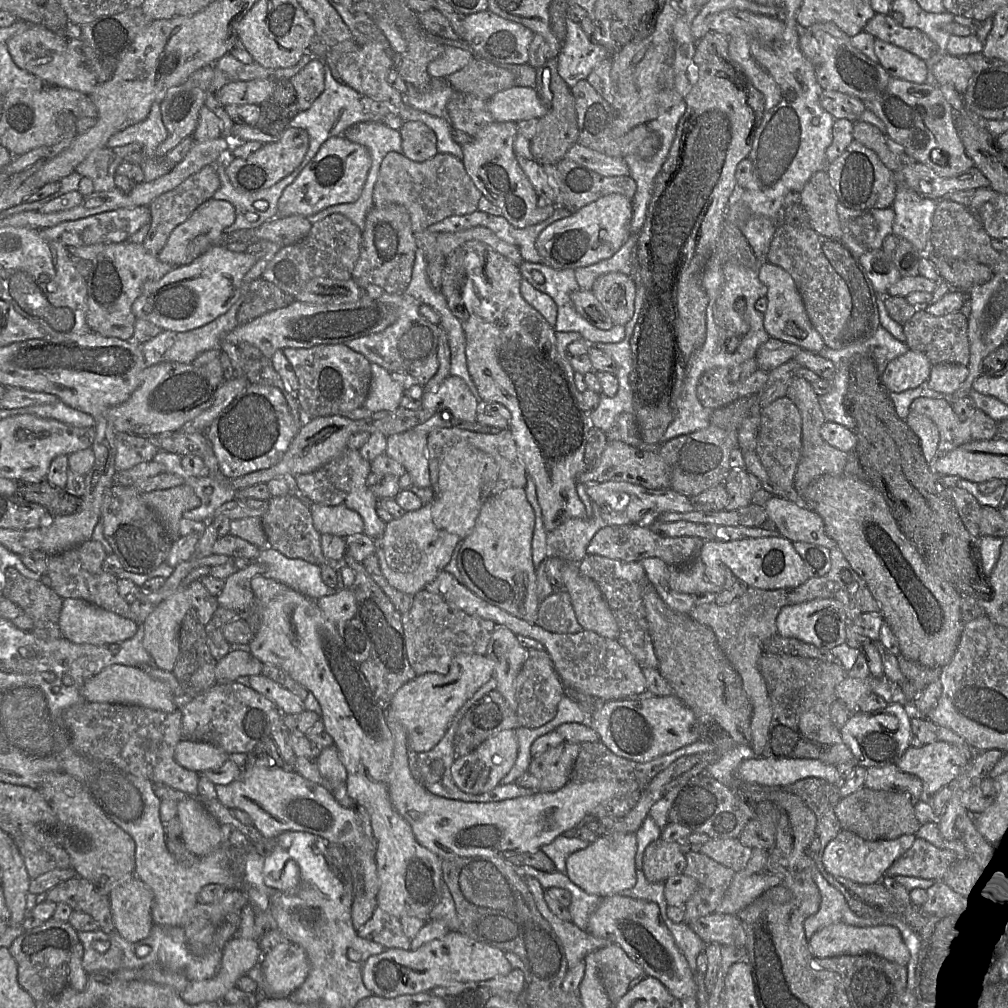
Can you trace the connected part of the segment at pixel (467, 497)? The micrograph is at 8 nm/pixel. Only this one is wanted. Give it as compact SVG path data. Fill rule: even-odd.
M456 443L444 452L439 464L437 493L434 493L433 501L418 510L406 512L401 518L393 519L386 524L383 535L374 540L381 572L392 587L415 596L444 570L455 546L471 533L483 504L492 497L498 475L499 467L495 459L468 443Z

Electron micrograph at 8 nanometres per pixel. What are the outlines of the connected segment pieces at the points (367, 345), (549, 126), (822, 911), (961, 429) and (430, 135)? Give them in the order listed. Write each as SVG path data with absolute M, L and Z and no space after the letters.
M385 292L379 301L397 307L397 320L382 332L356 338L344 344L390 373L406 373L416 378L420 385L424 386L437 373L440 365L438 354L439 325L433 324L423 317L419 313L419 307L422 303L406 293L390 294Z
M558 56L547 61L536 69L535 90L546 108L546 114L539 119L538 131L530 141L534 160L541 165L554 164L565 158L568 149L577 142L578 122L575 99L571 88L558 73Z
M816 866L813 879L820 891L821 903L818 911L804 922L805 935L809 940L821 928L842 922L843 913L849 907L843 893L832 886Z
M919 397L911 403L910 411L927 416L937 426L940 435L938 457L964 443L997 437L999 422L979 408L966 420L960 420L949 399Z
M421 121L397 123L403 154L412 161L424 162L438 154L435 132Z

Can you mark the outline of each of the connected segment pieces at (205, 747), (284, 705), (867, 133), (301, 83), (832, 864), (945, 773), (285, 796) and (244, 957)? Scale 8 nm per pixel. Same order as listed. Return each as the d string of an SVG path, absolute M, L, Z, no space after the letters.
M184 739L178 742L174 751L174 759L180 766L197 773L219 768L229 755L215 745Z
M261 674L249 677L249 687L273 702L282 714L304 710L303 702L295 694Z
M858 120L854 123L853 137L854 140L875 151L889 169L897 171L903 164L890 150L887 144L887 135L876 126Z
M313 58L289 80L294 86L299 111L309 109L325 88L325 63L322 59Z
M842 829L827 845L823 855L823 864L833 875L861 884L878 883L885 877L891 865L912 847L916 838L916 834L906 834L893 840L870 841L854 832Z
M936 741L921 747L910 746L896 765L921 779L924 792L933 796L955 780L969 764L975 752L969 747Z
M260 757L252 765L249 765L247 759L240 778L227 785L215 785L215 791L216 799L227 808L245 811L256 829L269 841L283 832L301 831L318 835L327 843L356 849L363 868L364 893L369 897L376 897L380 882L375 860L375 842L364 836L355 811L341 806L332 791L324 785L304 778L293 768L286 765L280 767L267 757Z
M236 935L223 947L218 972L210 979L189 981L181 997L187 1004L216 1002L236 986L240 977L258 965L262 958L259 940Z

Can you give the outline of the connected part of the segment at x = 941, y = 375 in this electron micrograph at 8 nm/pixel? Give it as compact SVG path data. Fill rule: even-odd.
M952 363L934 364L931 368L928 386L947 396L953 395L969 374L968 366Z

